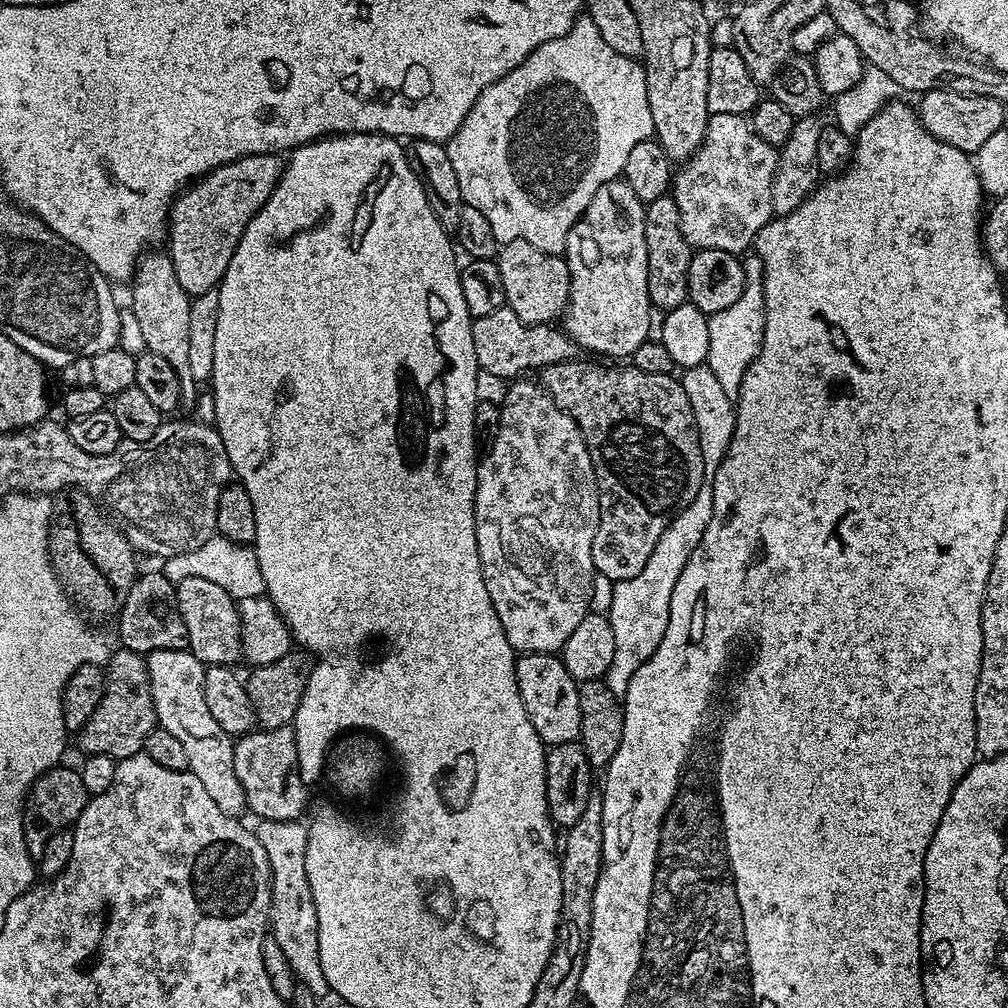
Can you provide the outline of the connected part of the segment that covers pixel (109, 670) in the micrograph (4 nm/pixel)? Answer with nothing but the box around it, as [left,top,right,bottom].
[78,647,157,762]

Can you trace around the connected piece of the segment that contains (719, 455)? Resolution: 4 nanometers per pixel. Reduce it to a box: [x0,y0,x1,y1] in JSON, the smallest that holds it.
[606,363,736,698]

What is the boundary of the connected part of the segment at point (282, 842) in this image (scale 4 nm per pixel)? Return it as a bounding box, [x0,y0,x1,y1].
[254,820,329,998]

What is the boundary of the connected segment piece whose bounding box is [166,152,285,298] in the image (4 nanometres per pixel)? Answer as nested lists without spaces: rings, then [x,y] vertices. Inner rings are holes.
[[[271,152],[261,156],[243,156],[229,164],[218,166],[212,172],[207,172],[173,200],[172,211],[168,213],[166,251],[172,259],[178,286],[182,286],[182,290],[190,298],[201,296],[204,292],[211,292],[219,285],[226,274],[228,260],[242,238],[244,227],[252,221],[254,214],[258,214],[258,210],[262,210],[262,206],[270,198],[276,183],[284,173],[284,165],[285,161]]]

